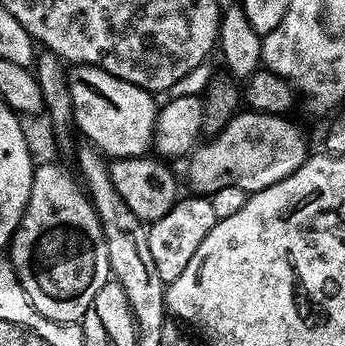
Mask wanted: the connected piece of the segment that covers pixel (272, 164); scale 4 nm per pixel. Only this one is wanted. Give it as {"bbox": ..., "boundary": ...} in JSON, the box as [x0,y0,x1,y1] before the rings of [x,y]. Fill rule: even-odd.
{"bbox":[186,109,307,197],"boundary":[[[242,109],[221,133],[194,148],[188,159],[186,179],[190,182],[189,190],[203,197],[214,195],[216,189],[228,189],[228,185],[253,193],[284,181],[284,177],[304,165],[307,157],[306,135],[290,117]]]}

